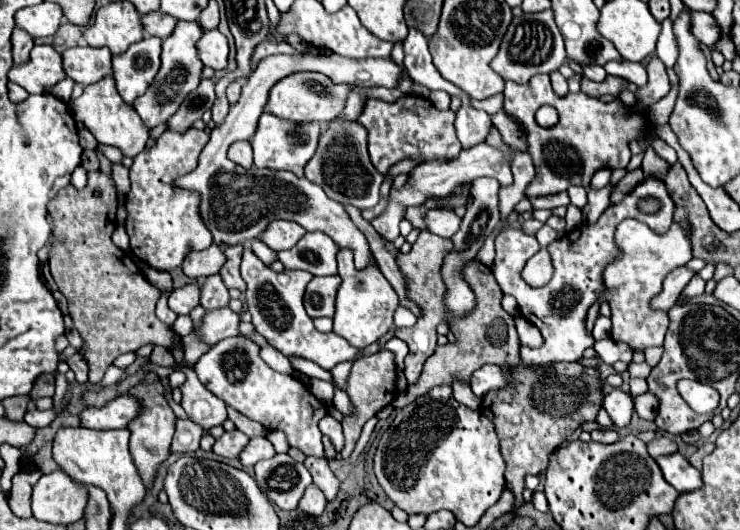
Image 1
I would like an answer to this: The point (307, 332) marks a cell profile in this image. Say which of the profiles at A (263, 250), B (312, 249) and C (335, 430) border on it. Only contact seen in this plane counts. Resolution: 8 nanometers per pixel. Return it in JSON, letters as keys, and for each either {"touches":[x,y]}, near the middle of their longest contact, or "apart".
{"A":{"touches":[258,256]},"B":{"touches":[301,269]},"C":"apart"}

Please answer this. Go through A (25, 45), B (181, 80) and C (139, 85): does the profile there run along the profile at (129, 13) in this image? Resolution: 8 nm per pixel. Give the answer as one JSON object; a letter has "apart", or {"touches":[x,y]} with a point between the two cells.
{"A":"apart","B":"apart","C":{"touches":[129,46]}}

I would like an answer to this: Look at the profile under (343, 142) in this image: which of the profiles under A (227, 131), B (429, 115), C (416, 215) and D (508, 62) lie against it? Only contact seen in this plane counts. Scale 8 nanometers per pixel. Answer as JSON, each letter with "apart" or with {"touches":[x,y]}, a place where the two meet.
{"A":{"touches":[323,190]},"B":{"touches":[367,148]},"C":"apart","D":"apart"}

